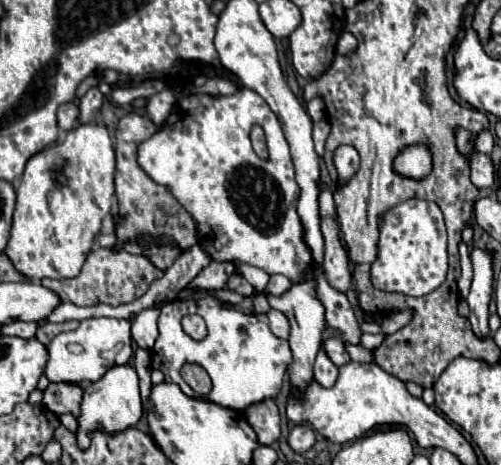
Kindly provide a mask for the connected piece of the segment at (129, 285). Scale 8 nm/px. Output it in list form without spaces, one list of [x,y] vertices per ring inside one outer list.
[[[94,246],[88,252],[88,256],[84,260],[84,268],[80,270],[80,274],[76,278],[60,278],[60,280],[42,278],[42,284],[48,286],[50,290],[54,290],[62,300],[74,302],[78,306],[94,306],[100,302],[118,306],[118,304],[128,304],[128,302],[134,302],[136,298],[140,298],[148,290],[150,282],[160,276],[162,276],[162,270],[154,268],[144,256],[130,254],[126,250],[112,252],[110,248]]]

